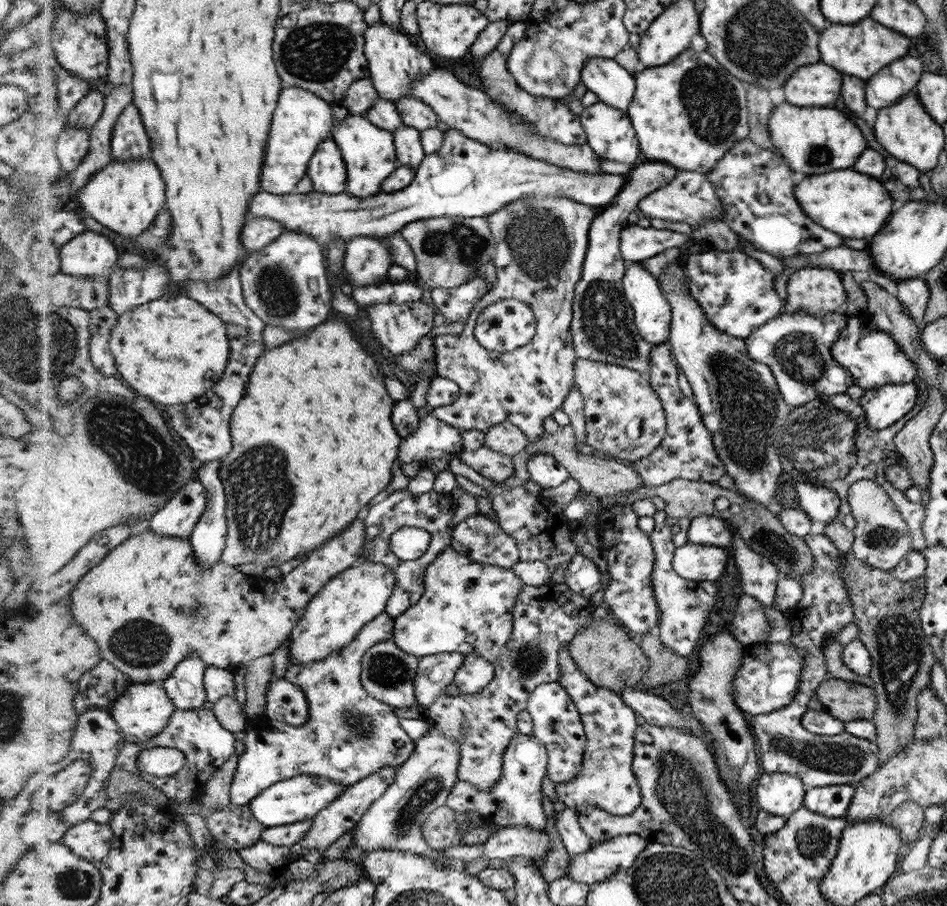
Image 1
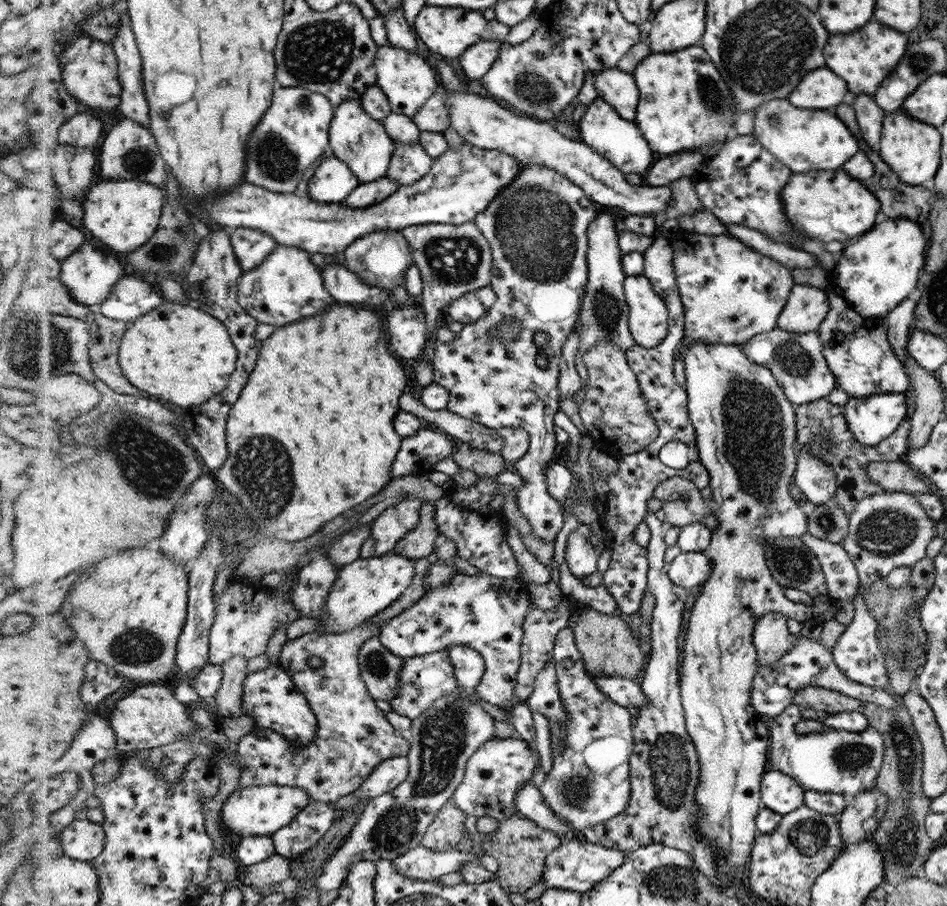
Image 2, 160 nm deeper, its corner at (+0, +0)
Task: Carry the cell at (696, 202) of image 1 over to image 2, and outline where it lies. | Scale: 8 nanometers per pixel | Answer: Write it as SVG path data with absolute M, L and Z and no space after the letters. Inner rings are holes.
M445 88L447 102L451 111L451 127L462 136L466 143L483 147L486 150L499 150L512 155L520 163L534 163L557 170L561 175L571 179L576 186L583 189L591 199L605 209L615 206L627 214L655 216L664 212L672 197L669 185L651 187L630 185L624 178L623 171L604 158L598 151L592 150L582 140L569 139L552 122L520 115L505 107L491 97L480 94L450 93Z

